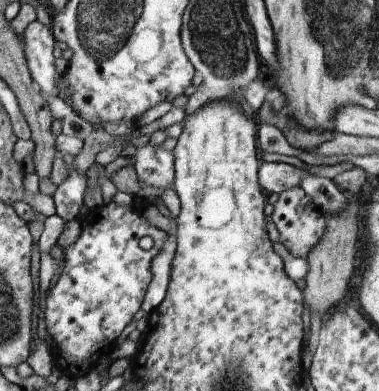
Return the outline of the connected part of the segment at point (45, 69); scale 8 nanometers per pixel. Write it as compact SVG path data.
M36 20L26 27L22 37L25 39L24 53L33 81L46 96L57 95L57 82L61 74L55 67L54 47L57 41L52 31Z

